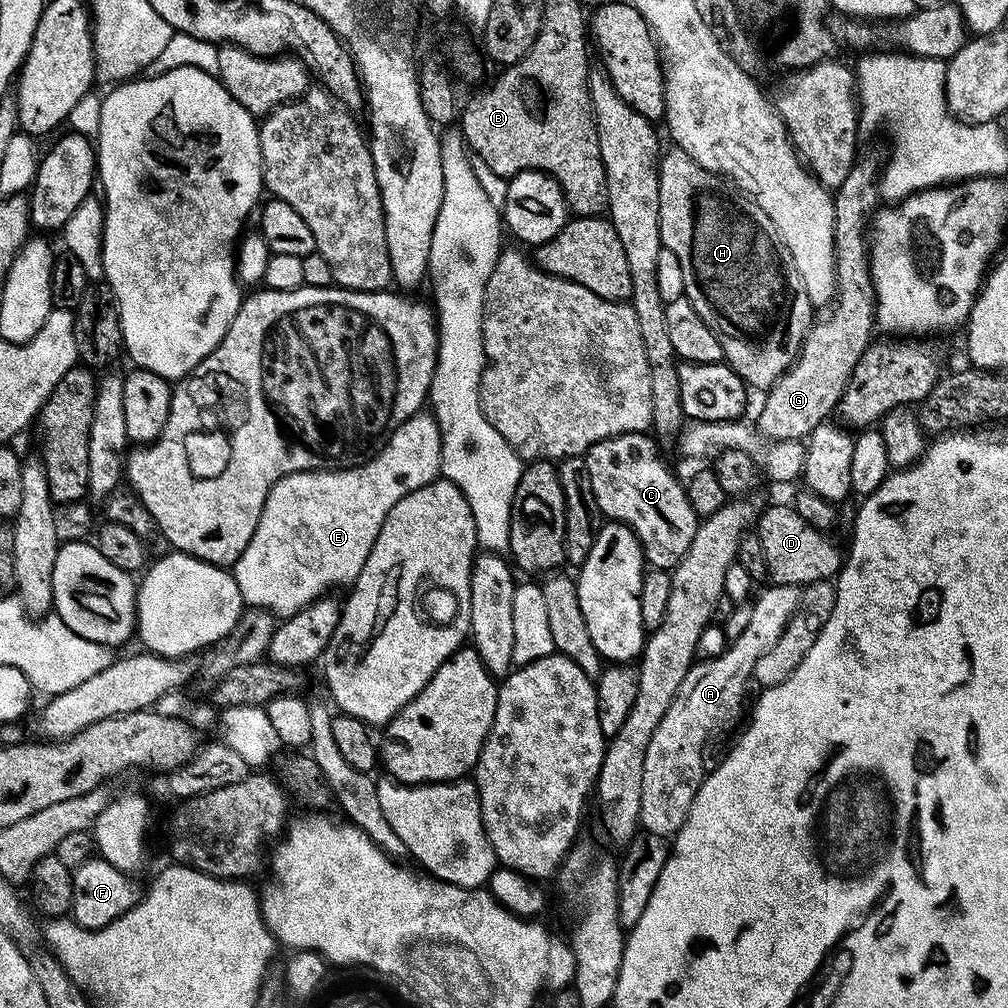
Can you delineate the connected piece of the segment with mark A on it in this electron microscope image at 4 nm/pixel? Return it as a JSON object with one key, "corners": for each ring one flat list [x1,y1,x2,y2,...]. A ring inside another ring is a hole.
{"corners":[[785,584,768,586,760,597,757,595,751,601,753,614,750,626,727,645,720,657,693,663,686,678,682,678,682,686,674,702,670,702,670,710,666,710,666,718,658,722,658,730,654,730,654,738,650,738,650,746,646,746,646,766,642,766,642,806,640,807,640,828,643,831,672,838,688,820,688,811,706,775,702,766,702,746,706,746,706,742,713,734,721,731,720,727,723,724,730,723,739,714,740,707,744,704,744,687,752,680,754,662,758,662,758,658,762,658,762,654,766,654,766,650,770,650,774,642,778,642,786,622,790,622,798,606,800,593,800,588]]}

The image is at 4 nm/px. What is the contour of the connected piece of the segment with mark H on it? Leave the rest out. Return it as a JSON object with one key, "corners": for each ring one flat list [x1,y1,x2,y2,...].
{"corners":[[677,146,670,147,668,153,665,151,658,160,658,171,660,173,660,237,664,247,670,250,670,254,678,254,678,263,682,266,682,282,684,283,684,296,698,310,702,322,710,326,710,330,716,333,718,342,724,351,724,360,729,368,735,370,749,389,767,390,791,368,796,357,800,355,800,346,808,336,808,330,814,323,814,307,807,297,806,289,799,277,798,270,791,260,791,254,787,252,783,245,782,238,779,237,778,230,773,222,766,216,765,210,758,206,755,201,733,186,722,175,716,175,709,169,703,169,698,162,694,161,682,149]]}

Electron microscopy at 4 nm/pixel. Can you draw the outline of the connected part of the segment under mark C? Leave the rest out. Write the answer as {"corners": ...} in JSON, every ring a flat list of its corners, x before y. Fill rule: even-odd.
{"corners":[[627,432,621,436,611,436,590,446,584,461,590,470,590,486,594,490,594,498,598,502,601,513,609,521,624,524,639,538,645,561,651,567,671,570,683,558,686,550,690,550,690,542,694,542,698,517,690,506,685,485,681,481,679,484,675,474,664,465,664,460,660,457,655,443,657,444,657,441,651,435,642,432]]}

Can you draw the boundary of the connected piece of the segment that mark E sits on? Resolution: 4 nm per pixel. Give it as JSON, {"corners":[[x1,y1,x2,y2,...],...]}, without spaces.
{"corners":[[421,410,406,422,402,422,402,426,398,426,398,430,394,430,394,434,388,439,383,450,373,460,367,460,365,464,359,464,356,468,341,466,335,470,295,472,289,476,284,476,270,490,270,494,266,498,266,506,262,506,262,518,258,518,258,526,254,530,254,538,250,538,246,550,242,550,242,554,230,568,233,578,237,580,238,589,241,591,245,605,248,608,263,608,265,612,270,612,277,618,287,618,298,614,303,608,320,599,321,596,329,595,333,590,336,590,332,588,338,587,339,584,344,584,344,586,351,585,352,581,358,578,362,566,366,566,366,558,370,558,370,550,374,546,374,538,378,538,378,530,382,530,382,522,386,522,386,514,390,514,390,510,394,510,394,506,399,500,406,498,406,494,426,486,431,480,437,479,439,476,440,427,436,425,436,417,428,410]]}

